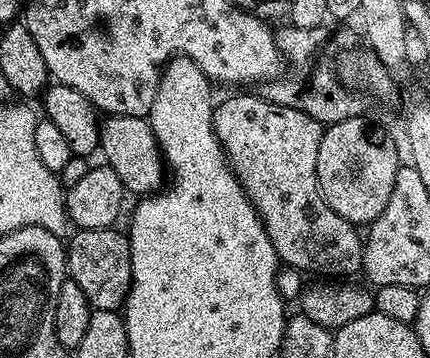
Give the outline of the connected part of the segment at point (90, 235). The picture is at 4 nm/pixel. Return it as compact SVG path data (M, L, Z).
M113 227L78 230L67 243L67 275L83 289L89 306L99 311L120 312L129 296L131 277L131 249L129 236Z

